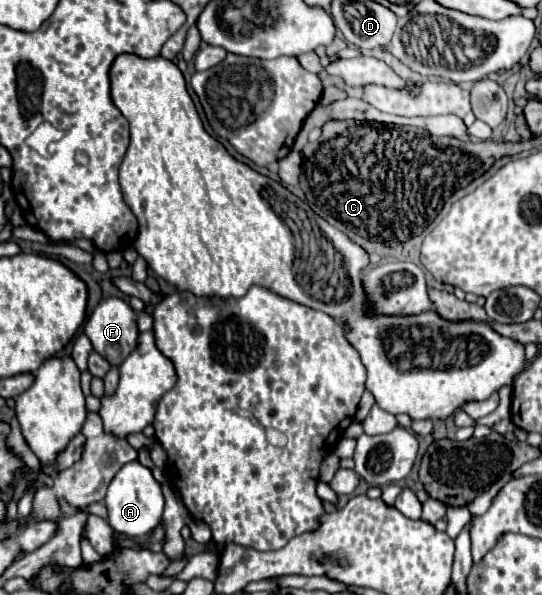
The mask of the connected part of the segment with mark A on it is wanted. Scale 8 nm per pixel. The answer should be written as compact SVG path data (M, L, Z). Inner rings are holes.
M128 462L126 466L120 468L120 472L114 476L114 480L108 486L104 502L108 508L108 522L112 530L126 534L130 538L146 536L162 522L162 512L164 512L162 488L154 480L152 472L144 468L140 462Z

